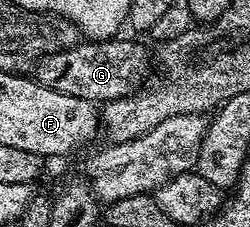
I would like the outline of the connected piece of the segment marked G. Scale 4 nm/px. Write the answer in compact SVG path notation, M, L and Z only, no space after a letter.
M116 36L111 39L87 40L71 49L43 57L34 69L34 77L47 87L66 95L87 99L96 104L106 104L125 97L134 91L139 76L149 62L149 50L135 40Z

